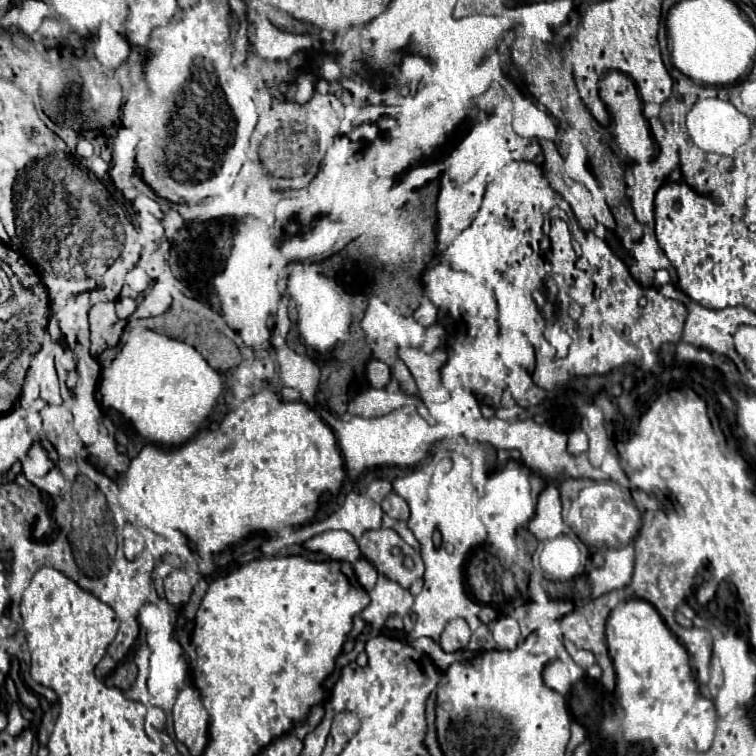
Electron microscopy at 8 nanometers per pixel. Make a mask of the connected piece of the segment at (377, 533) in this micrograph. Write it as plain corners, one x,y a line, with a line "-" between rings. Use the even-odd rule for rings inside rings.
369,530
361,536
359,548
363,558
369,560
377,572
395,580
403,588
409,588
423,576
421,554
405,544
395,530

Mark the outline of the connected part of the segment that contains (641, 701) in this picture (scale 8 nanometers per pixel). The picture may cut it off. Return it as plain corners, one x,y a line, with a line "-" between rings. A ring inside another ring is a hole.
627,600
611,610
607,618
605,636
607,636
609,660
615,672
611,712
605,716
605,722
603,722
605,736
615,738
621,734
621,738
625,740
645,742
655,750
671,748
671,746
695,750
695,752
709,750
715,734
715,720
717,720
715,704
713,700
701,696
699,682
693,676
689,656
685,648
679,644
679,640
669,632
659,612
645,600

